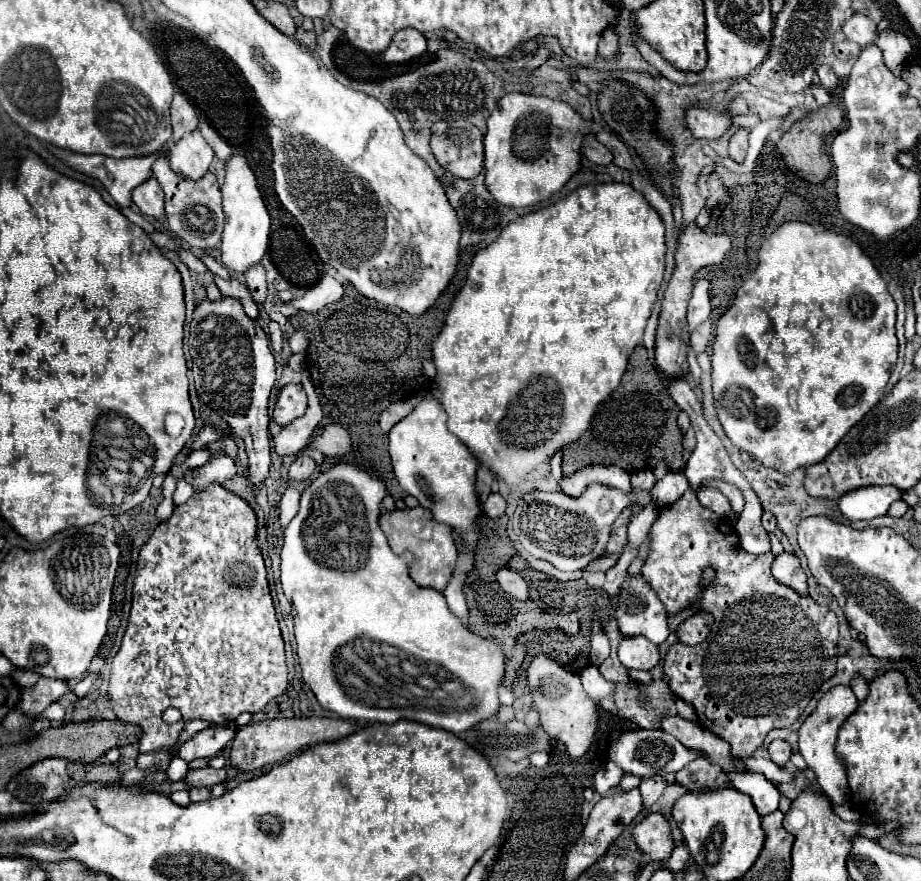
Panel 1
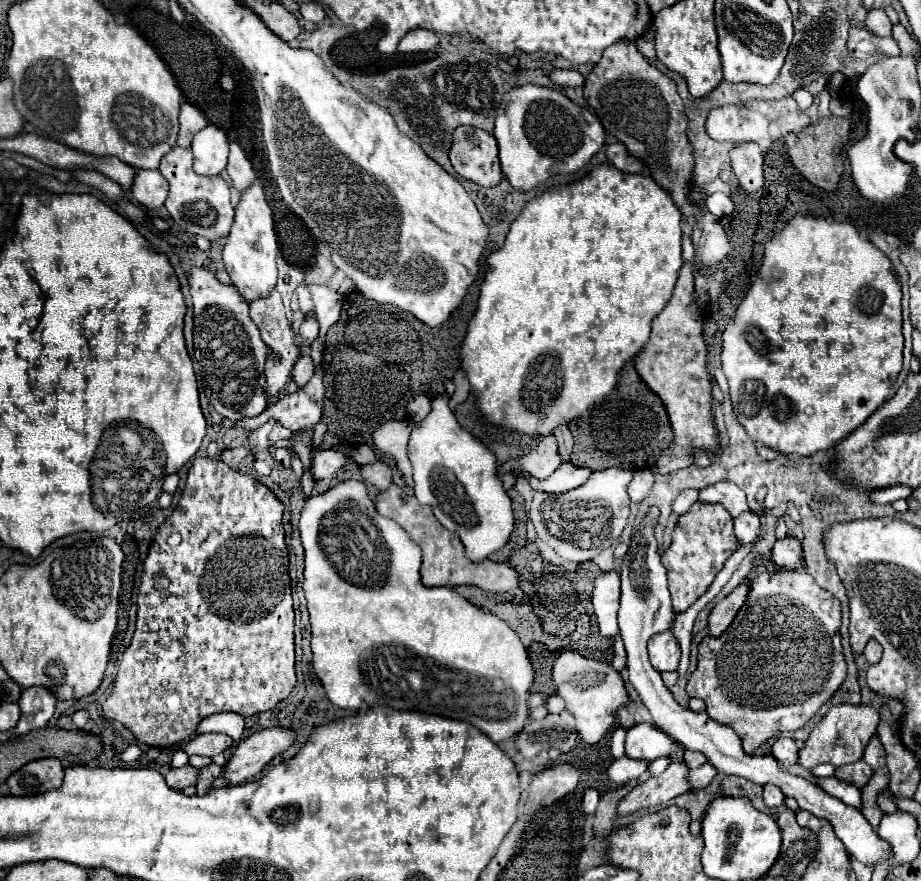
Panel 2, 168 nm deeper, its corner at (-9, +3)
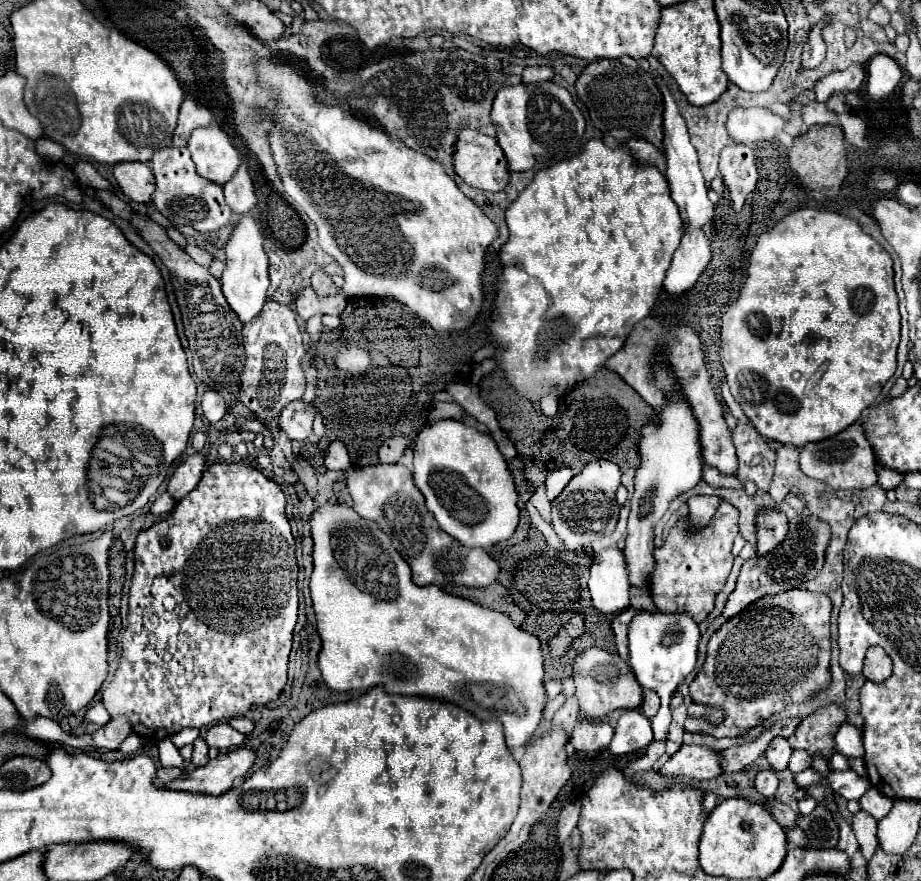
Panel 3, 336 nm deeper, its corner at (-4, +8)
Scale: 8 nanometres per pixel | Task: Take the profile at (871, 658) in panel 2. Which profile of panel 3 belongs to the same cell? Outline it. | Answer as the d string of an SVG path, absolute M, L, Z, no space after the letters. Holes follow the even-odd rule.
M870 647L864 659L862 675L870 681L884 681L892 673L892 661L882 647Z

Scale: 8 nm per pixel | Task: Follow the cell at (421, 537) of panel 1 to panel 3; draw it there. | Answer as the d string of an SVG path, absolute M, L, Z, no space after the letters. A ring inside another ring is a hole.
M370 465L346 471L348 489L354 499L354 509L380 525L392 537L392 545L412 567L412 581L416 585L456 583L466 587L488 587L498 579L498 563L482 549L464 549L444 533L434 515L424 507L422 493L412 483L412 471L404 465Z

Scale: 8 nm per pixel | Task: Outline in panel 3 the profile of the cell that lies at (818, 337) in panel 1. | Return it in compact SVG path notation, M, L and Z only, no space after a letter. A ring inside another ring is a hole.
M798 209L798 211L790 213L790 215L786 215L772 231L760 235L760 239L758 239L758 243L756 243L756 247L754 247L754 251L750 255L748 277L746 277L744 287L738 293L738 299L724 313L722 325L718 329L710 331L710 333L720 333L720 351L718 351L718 355L720 355L720 363L724 367L726 381L730 385L730 391L732 391L734 399L740 403L744 415L750 419L750 423L756 427L756 431L766 439L778 441L782 445L794 445L794 447L802 449L806 443L822 441L822 439L828 439L828 437L836 435L836 433L844 431L846 427L856 423L860 419L862 411L868 409L876 401L876 397L880 395L884 383L896 371L896 347L900 343L900 313L898 297L896 297L896 291L894 291L892 257L874 239L870 239L870 241L852 241L852 243L846 241L850 235L858 237L860 233L866 235L854 219L844 217L840 213L832 213L832 211Z

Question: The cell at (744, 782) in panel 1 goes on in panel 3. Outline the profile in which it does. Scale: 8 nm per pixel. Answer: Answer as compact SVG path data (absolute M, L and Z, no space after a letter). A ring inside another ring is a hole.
M760 771L756 775L756 789L760 791L760 795L772 799L776 789L778 789L778 777L774 771Z

